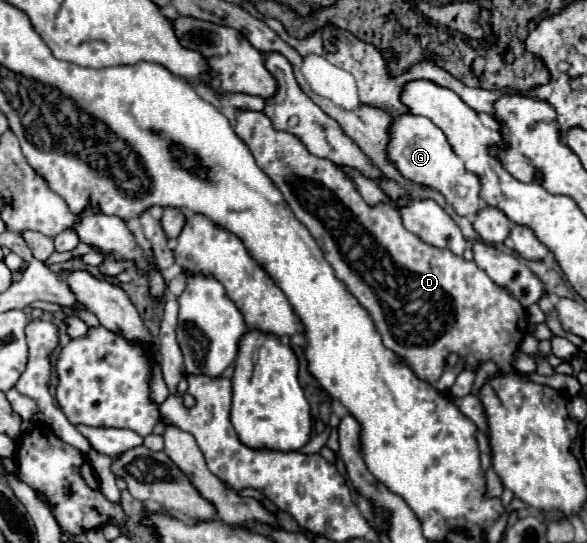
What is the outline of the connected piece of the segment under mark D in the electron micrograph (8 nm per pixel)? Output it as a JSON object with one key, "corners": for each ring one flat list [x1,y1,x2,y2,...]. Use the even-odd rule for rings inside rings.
{"corners":[[238,111,236,135,252,151,256,165,282,191,292,213,310,231,348,293,370,313,384,347,394,351,416,377,434,385,444,371,448,353,464,357,466,369,488,359,496,361,502,373,512,369,516,339,528,327,526,309,512,301,474,261,424,243,402,225,400,213,392,205,368,205,340,165,312,157,296,135,274,129,272,119,264,113]]}

